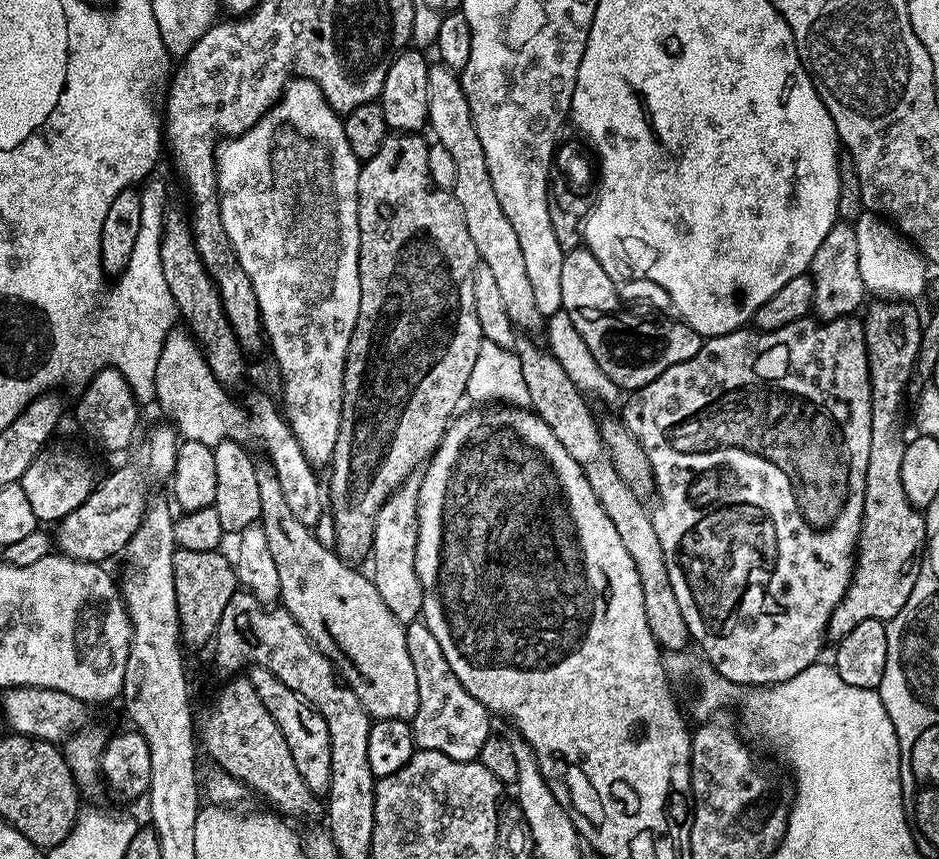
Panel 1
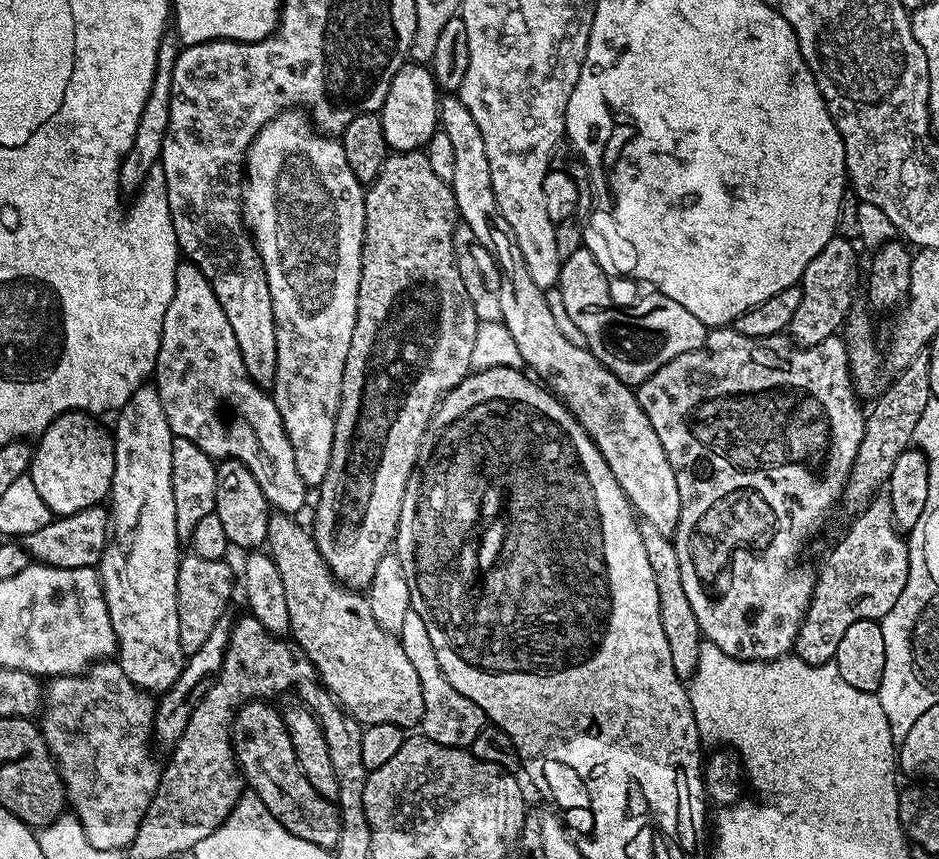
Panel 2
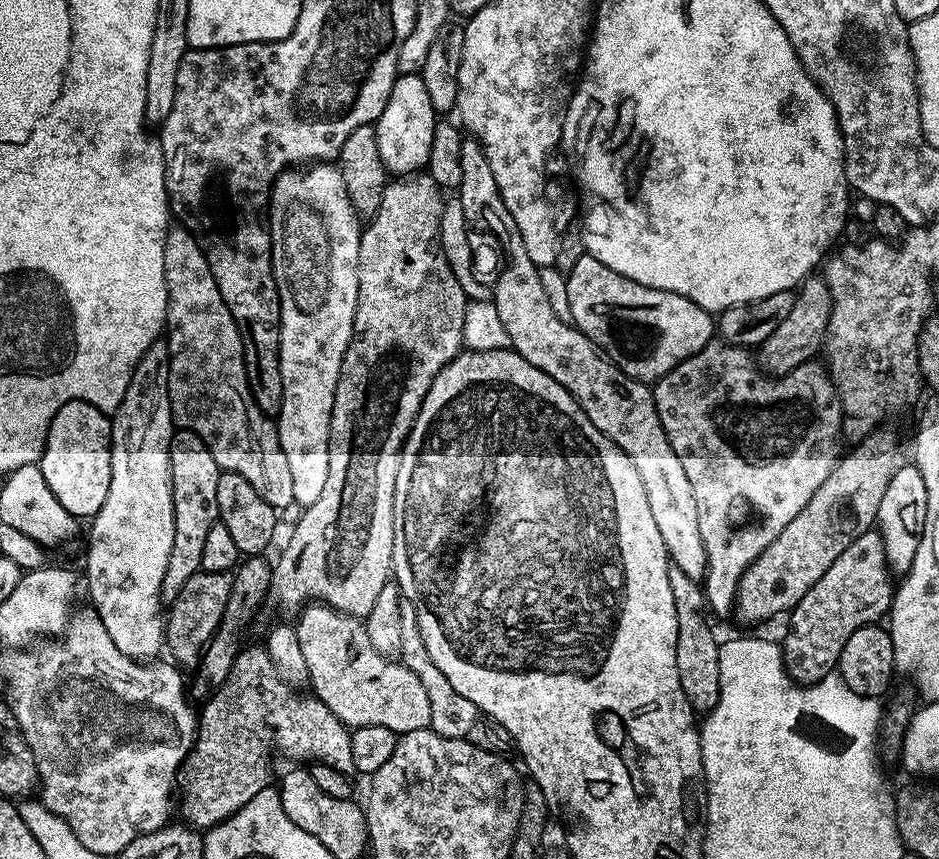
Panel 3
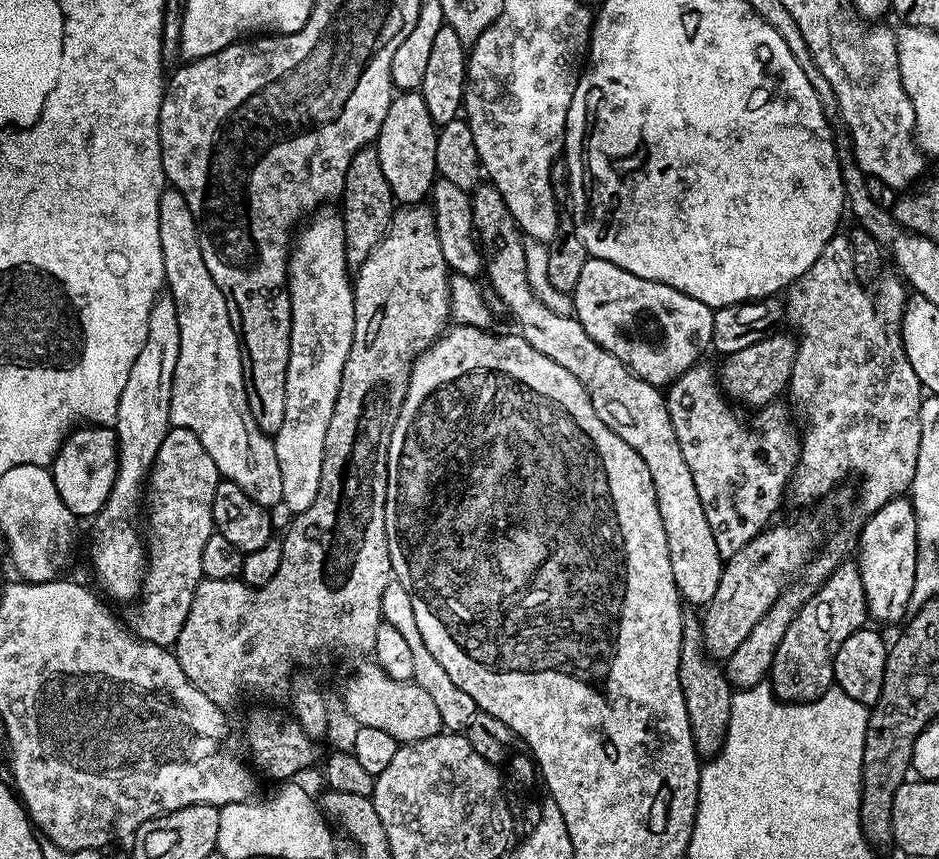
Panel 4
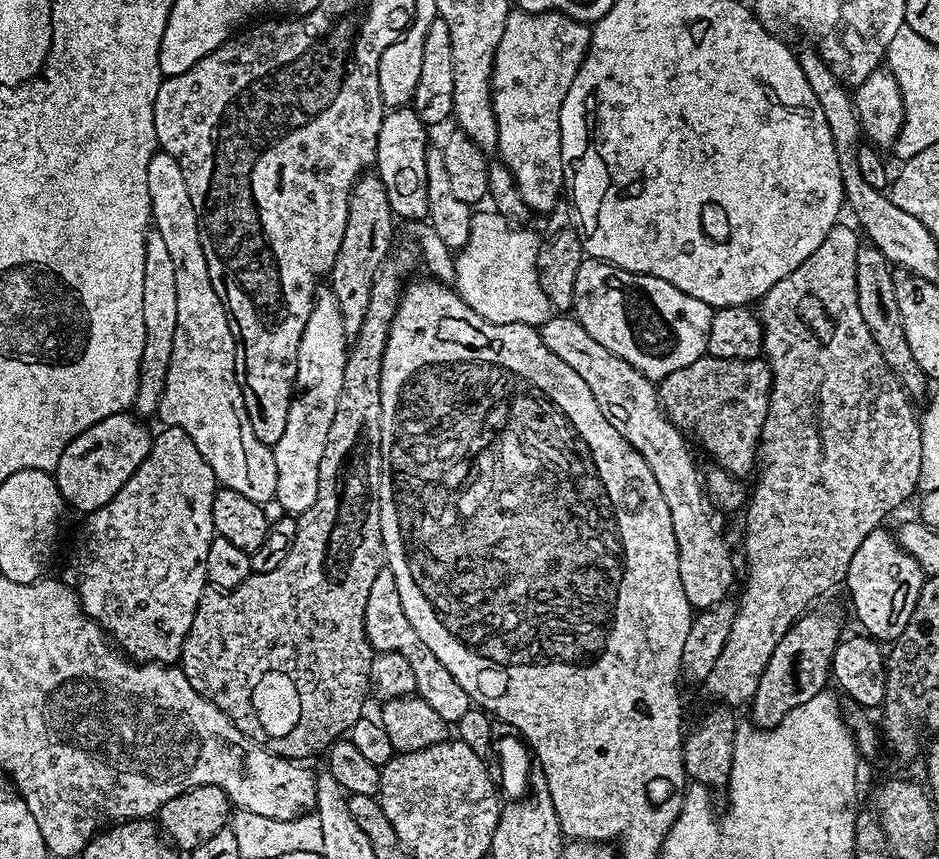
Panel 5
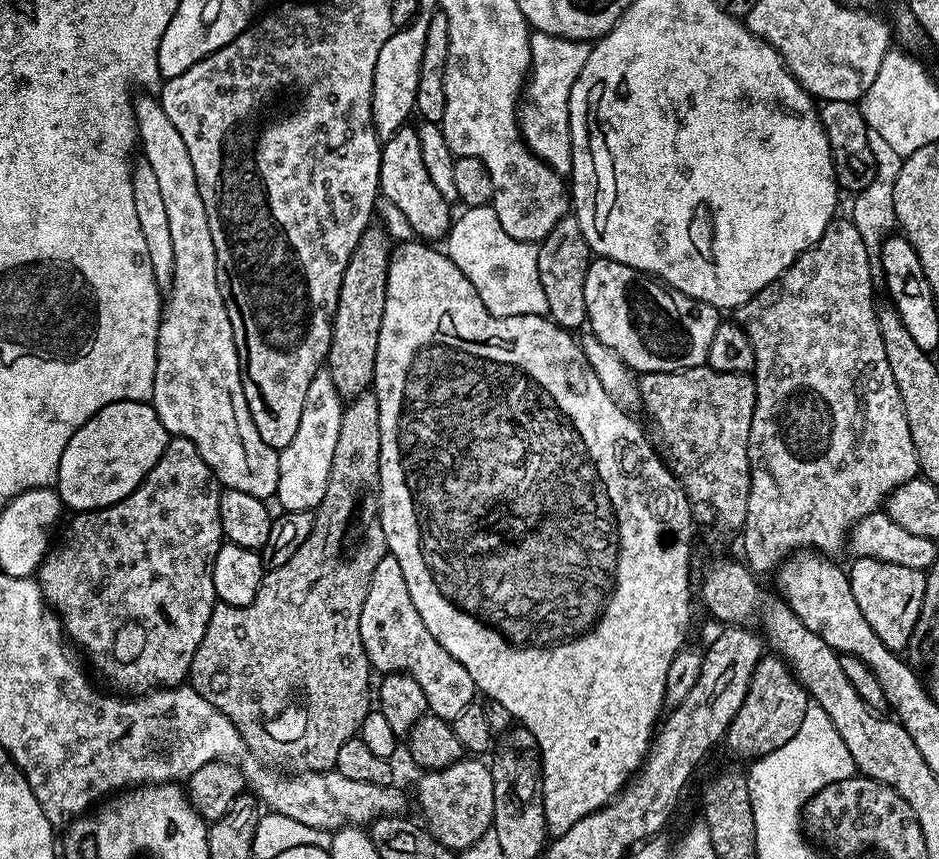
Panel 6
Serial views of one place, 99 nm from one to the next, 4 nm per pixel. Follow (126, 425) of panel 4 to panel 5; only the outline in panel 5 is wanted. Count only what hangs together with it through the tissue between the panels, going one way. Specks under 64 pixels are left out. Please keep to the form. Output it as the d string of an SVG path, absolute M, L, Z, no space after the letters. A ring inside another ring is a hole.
M149 230L144 236L146 275L142 278L142 322L146 322L146 346L140 363L140 381L136 391L135 411L141 417L157 411L170 370L174 336L178 330L178 282L174 282L174 262L162 234Z

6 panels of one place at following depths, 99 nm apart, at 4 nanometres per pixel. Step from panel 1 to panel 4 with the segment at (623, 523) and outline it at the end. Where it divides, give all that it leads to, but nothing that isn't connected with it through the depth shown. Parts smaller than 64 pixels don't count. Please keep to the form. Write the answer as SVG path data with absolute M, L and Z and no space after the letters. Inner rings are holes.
M685 615L682 626L682 650L678 658L678 678L686 698L686 714L690 718L690 730L694 738L696 754L701 758L711 758L720 753L724 735L730 722L730 706L734 695L724 669L716 660L708 656L703 646L703 626L699 615Z

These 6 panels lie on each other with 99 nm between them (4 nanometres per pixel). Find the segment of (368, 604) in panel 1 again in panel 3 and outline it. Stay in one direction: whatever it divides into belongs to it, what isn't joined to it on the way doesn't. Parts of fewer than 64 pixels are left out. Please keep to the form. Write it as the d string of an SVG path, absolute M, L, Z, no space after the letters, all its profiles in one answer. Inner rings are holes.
M312 602L299 613L300 621L294 627L298 634L298 646L302 646L302 655L306 657L308 684L316 699L321 700L349 729L362 726L386 726L386 730L394 730L403 734L410 730L422 730L430 725L430 694L426 694L426 686L399 659L378 654L370 642L370 634L366 634L364 620L348 616L329 608L327 604Z

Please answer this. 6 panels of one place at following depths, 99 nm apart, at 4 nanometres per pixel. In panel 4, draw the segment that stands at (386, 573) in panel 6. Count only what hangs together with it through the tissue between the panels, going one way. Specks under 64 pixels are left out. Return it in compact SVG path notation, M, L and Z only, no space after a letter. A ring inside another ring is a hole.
M395 578L388 581L386 590L382 590L380 614L383 623L394 626L394 630L398 630L398 634L402 634L402 638L406 638L407 644L410 645L410 650L414 654L416 676L419 683L423 684L426 694L430 694L434 698L444 728L463 730L470 722L470 714L478 711L474 698L470 698L470 694L466 694L459 688L450 678L450 674L446 674L446 670L442 670L442 666L433 658L430 650L426 650L426 642L422 642L422 634L418 634L418 622L414 622L414 606L410 606L410 594L406 590L406 586L402 586L400 581Z

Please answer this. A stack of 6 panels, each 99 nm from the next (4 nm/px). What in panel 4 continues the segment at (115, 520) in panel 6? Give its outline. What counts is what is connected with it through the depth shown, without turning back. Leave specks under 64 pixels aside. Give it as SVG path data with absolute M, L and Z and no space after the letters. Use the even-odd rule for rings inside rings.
M169 427L146 481L150 500L152 496L152 513L148 516L152 533L146 536L144 583L130 623L136 639L147 640L159 648L175 645L190 612L194 590L205 579L202 550L206 550L206 542L214 535L214 490L221 479L214 458L206 454L206 446L198 442L195 434L185 428Z

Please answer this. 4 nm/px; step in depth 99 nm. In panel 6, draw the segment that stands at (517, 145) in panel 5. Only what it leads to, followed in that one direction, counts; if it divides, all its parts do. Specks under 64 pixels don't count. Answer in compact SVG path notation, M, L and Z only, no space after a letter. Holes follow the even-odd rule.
M533 31L530 35L530 58L532 66L528 70L528 78L524 85L522 99L518 105L518 127L524 143L543 164L549 164L559 176L568 178L572 174L572 135L570 134L570 90L574 90L574 82L578 82L578 74L582 74L582 66L586 66L586 58L590 58L591 47L583 40L567 40L554 34Z

